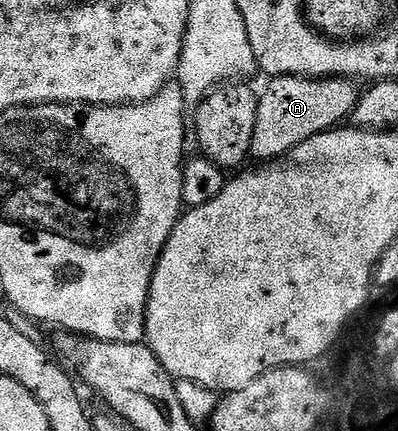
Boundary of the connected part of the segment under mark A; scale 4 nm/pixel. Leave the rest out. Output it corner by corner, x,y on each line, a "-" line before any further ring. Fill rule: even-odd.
282,76
267,83
254,120
254,138
251,157
256,160
275,160
289,154
298,144
327,130
337,129
340,122
349,119
361,91
351,78
299,78

